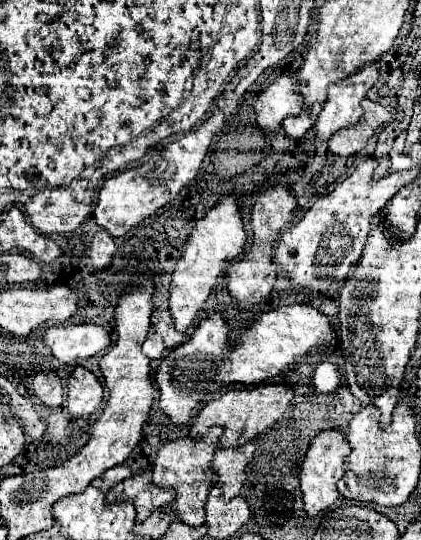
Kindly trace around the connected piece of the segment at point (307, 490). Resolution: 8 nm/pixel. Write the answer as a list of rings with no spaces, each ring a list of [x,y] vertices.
[[[326,429],[326,431],[320,431],[308,451],[306,451],[306,457],[304,457],[304,463],[302,463],[302,471],[300,471],[300,489],[302,489],[302,499],[304,499],[304,509],[310,517],[318,515],[320,511],[324,511],[326,507],[330,507],[336,499],[338,499],[338,489],[336,489],[336,483],[340,481],[342,477],[342,463],[344,463],[344,457],[350,453],[350,443],[344,435],[344,431],[340,429]]]

